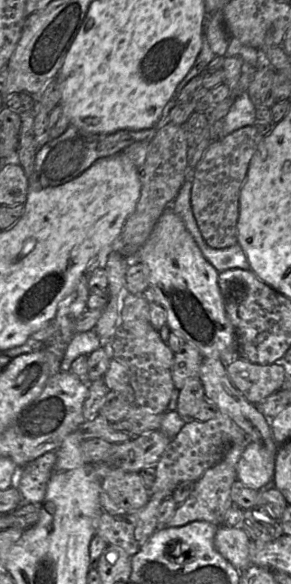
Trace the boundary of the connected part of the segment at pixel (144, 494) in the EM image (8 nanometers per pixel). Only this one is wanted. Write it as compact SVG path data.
M117 473L101 481L101 505L103 511L111 515L134 513L142 509L149 499L149 489L139 473Z

